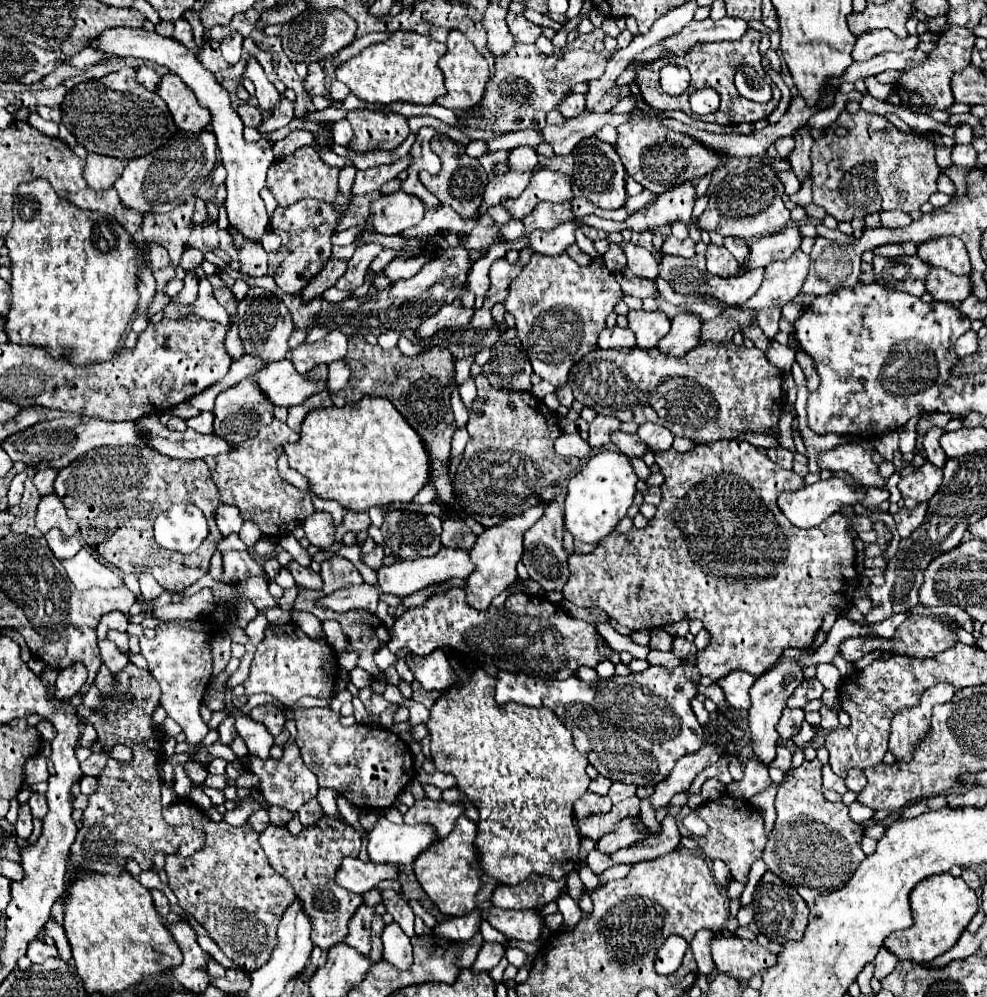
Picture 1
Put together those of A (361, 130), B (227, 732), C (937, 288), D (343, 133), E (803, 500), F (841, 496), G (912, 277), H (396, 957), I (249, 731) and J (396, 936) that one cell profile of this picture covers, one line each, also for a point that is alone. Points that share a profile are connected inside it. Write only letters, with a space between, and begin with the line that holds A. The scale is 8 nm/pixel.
A
B
C
D
E F
G
H J
I

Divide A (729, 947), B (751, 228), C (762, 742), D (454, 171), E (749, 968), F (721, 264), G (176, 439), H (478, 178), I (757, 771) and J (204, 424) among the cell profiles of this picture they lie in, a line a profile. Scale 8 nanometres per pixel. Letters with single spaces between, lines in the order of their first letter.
A E
B
C
D H
F
G
I
J

